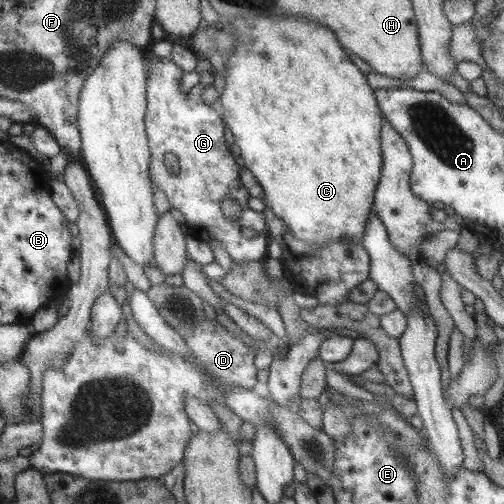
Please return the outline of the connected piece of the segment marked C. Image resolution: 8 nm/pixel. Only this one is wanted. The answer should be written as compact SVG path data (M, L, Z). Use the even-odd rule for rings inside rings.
M272 16L272 18L236 17L232 19L232 26L235 30L236 43L234 43L234 55L226 60L226 85L223 93L219 96L220 104L224 111L224 121L230 128L235 143L240 147L244 166L255 175L256 180L264 189L265 208L269 208L283 224L287 224L287 228L291 230L295 238L303 240L306 244L326 246L339 240L349 240L354 244L361 244L375 201L375 192L380 184L383 165L382 112L364 72L348 58L348 54L338 44L336 36L332 32L328 32L326 28L320 28L318 24L302 22L296 18L274 18Z

